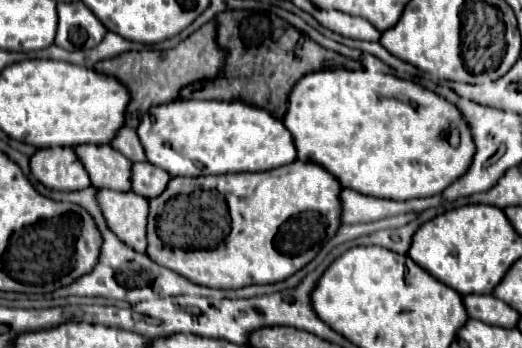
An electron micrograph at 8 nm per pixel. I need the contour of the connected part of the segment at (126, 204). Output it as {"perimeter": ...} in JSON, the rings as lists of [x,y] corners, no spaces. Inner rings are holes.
{"perimeter":[[[98,190],[96,202],[108,222],[108,228],[136,252],[146,250],[148,198],[134,192]]]}

